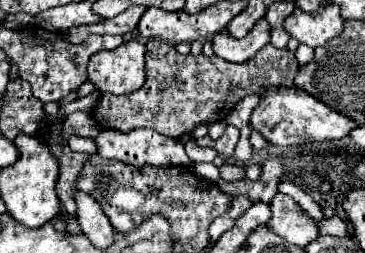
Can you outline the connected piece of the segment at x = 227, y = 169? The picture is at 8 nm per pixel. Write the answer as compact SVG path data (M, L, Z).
M221 166L219 168L219 174L221 174L221 178L223 180L229 180L229 182L233 182L233 180L243 180L245 178L245 170L241 168L241 166Z

